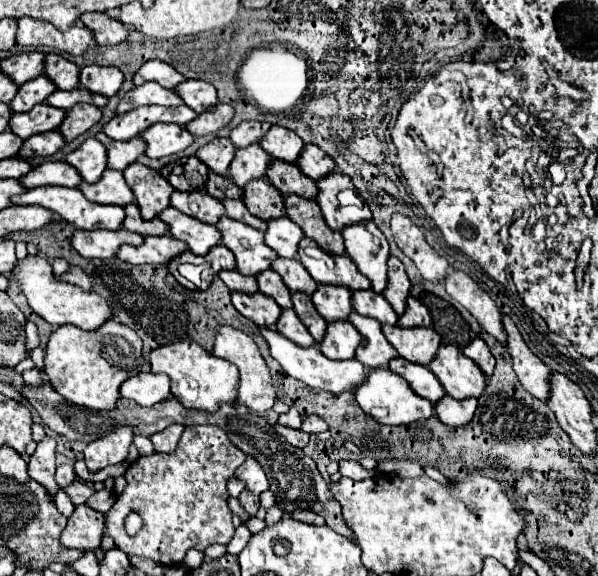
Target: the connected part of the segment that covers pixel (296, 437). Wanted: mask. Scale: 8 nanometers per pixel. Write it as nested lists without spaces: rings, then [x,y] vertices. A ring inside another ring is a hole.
[[[275,425],[277,433],[281,433],[281,437],[285,437],[291,445],[303,449],[307,443],[309,443],[309,433],[303,433],[299,429],[289,429],[289,427],[283,427],[283,425]]]

